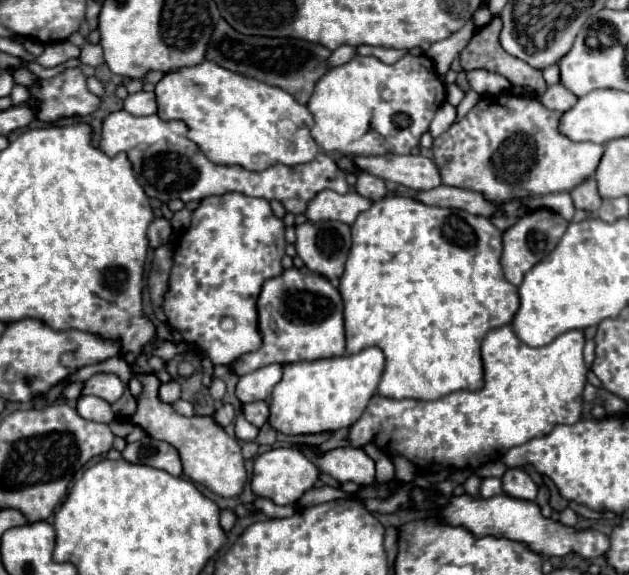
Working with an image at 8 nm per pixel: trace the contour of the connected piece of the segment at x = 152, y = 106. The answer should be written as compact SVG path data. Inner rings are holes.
M139 91L135 95L129 95L123 103L123 109L129 111L131 115L153 115L153 113L157 113L155 93Z

